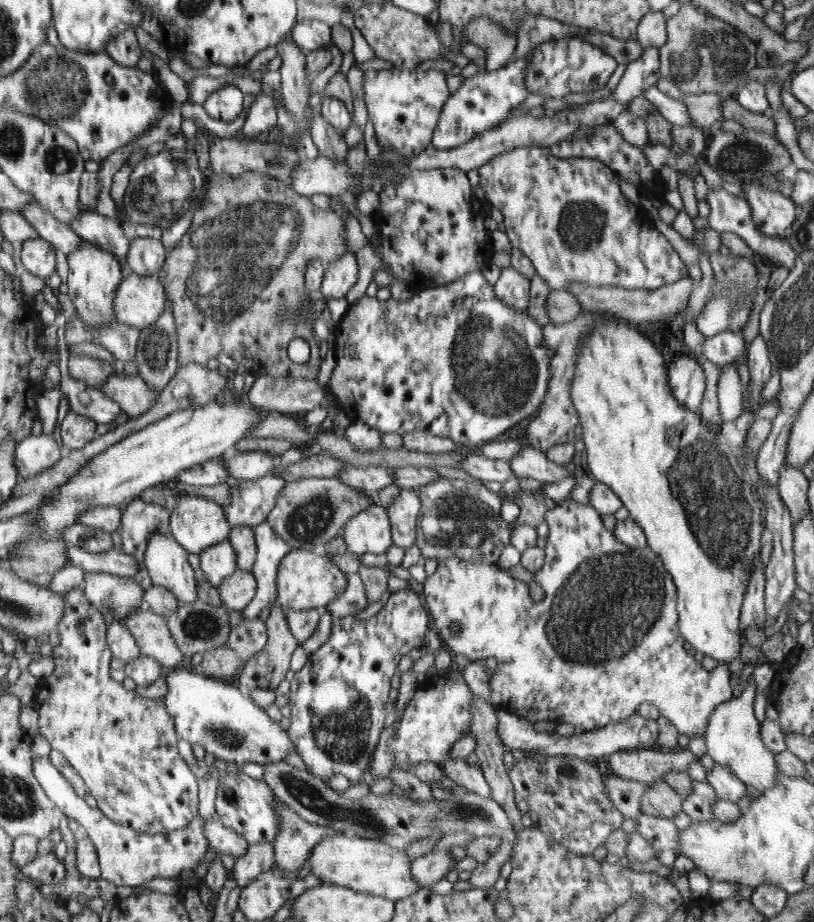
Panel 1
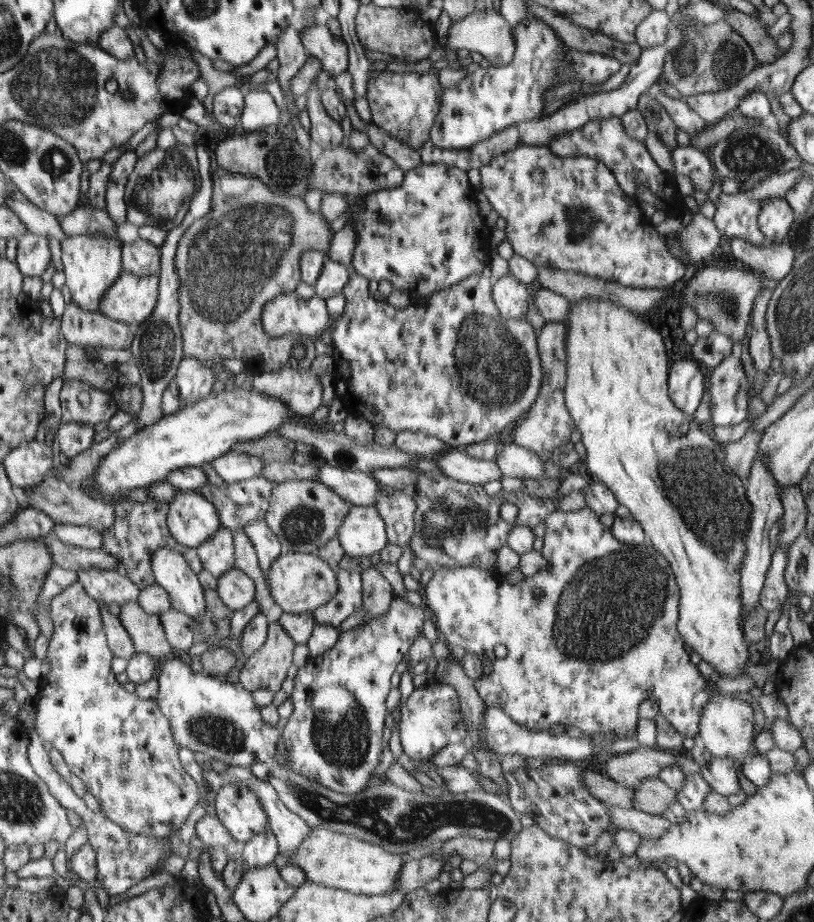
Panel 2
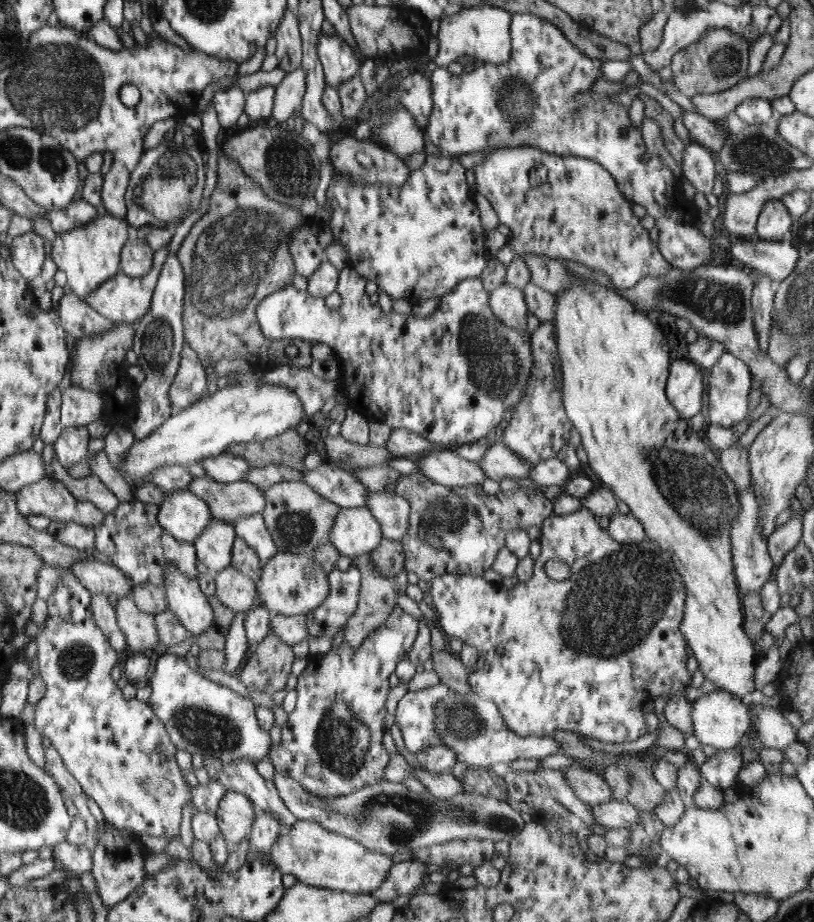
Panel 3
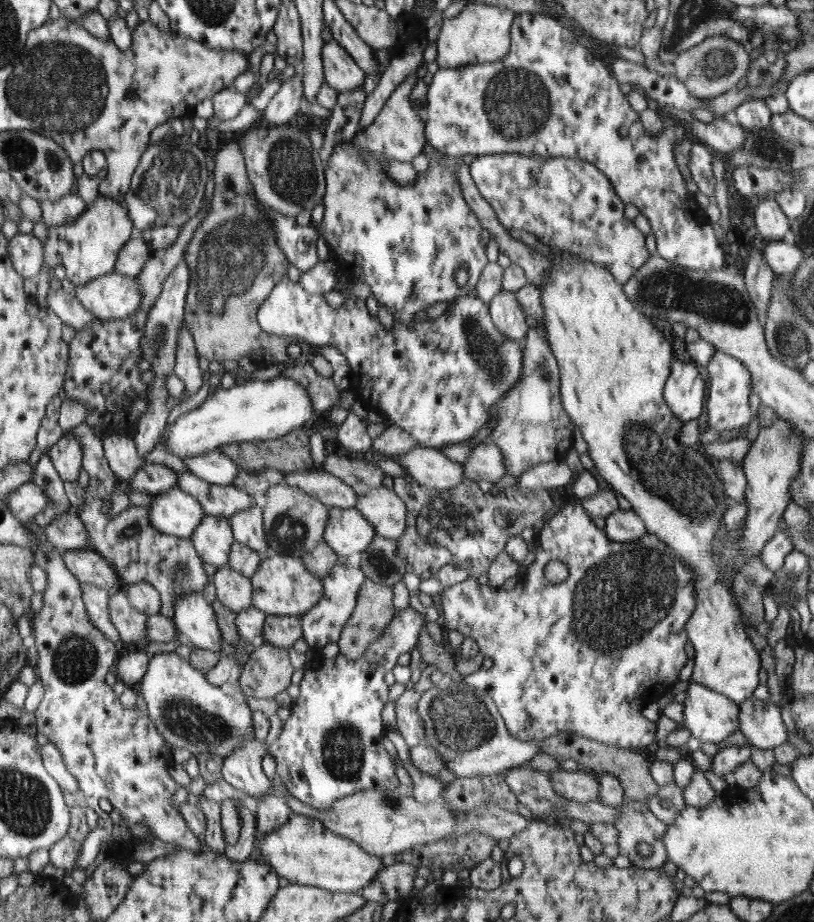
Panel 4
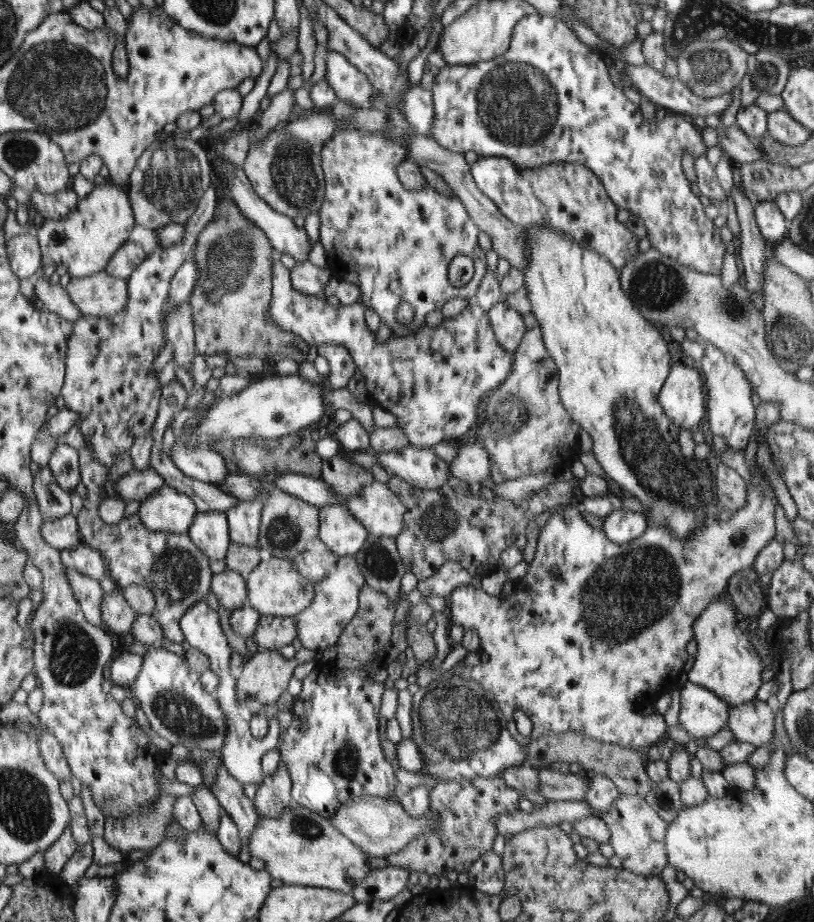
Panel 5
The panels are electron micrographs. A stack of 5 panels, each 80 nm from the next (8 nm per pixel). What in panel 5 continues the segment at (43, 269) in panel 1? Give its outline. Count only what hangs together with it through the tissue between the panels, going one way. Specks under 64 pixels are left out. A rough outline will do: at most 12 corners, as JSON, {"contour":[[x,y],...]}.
{"contour":[[33,233],[7,241],[10,270],[34,278],[41,248]]}

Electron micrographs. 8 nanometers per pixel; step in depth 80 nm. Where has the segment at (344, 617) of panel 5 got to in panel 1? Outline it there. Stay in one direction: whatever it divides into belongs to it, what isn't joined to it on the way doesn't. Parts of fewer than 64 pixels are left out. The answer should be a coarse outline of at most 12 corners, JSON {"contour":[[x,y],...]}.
{"contour":[[359,573],[325,607],[333,620],[362,612],[369,598]]}

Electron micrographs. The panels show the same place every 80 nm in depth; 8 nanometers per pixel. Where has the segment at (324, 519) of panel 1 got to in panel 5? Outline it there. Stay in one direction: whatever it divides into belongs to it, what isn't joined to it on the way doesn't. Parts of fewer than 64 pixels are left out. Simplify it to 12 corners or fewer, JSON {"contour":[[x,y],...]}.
{"contour":[[273,485],[259,549],[298,559],[319,538],[320,509]]}

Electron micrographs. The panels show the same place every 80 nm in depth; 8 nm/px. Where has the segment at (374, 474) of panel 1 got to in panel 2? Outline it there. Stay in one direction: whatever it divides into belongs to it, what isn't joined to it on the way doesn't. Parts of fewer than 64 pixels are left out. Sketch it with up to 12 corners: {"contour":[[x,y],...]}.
{"contour":[[319,468],[315,480],[353,506],[374,505],[372,473]]}

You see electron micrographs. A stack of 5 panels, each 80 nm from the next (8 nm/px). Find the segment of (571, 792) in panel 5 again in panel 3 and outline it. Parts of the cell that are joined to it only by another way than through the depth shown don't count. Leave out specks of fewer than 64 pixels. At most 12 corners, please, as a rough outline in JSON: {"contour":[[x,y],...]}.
{"contour":[[583,768],[564,771],[564,780],[580,802],[612,801],[602,776]]}

